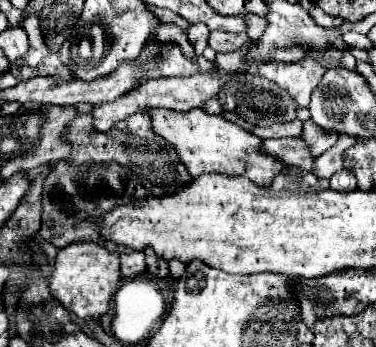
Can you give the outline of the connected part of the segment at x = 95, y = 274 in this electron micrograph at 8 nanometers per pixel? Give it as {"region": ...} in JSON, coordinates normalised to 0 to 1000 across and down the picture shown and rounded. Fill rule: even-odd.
{"region":[[[202,697],[154,720],[144,749],[144,784],[128,807],[133,847],[149,859],[181,899],[197,899],[207,916],[255,916],[293,893],[298,853],[319,830],[319,744],[303,726],[287,726],[255,697]]]}

